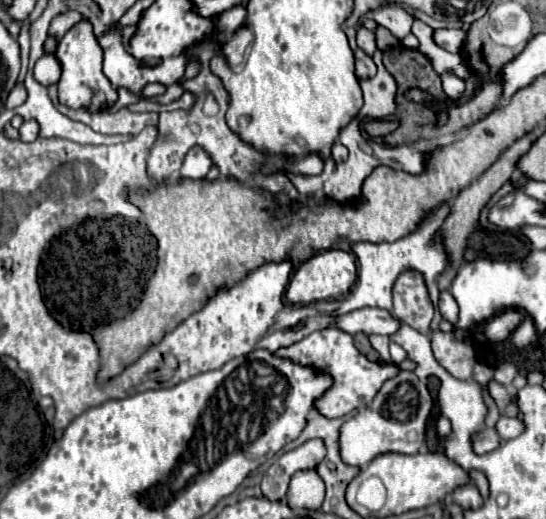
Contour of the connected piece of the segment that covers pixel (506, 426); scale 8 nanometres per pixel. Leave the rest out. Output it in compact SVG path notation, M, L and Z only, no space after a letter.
M501 414L501 418L499 418L499 422L497 422L497 434L503 438L503 440L511 440L511 438L517 438L523 430L525 430L525 424L523 424L523 420L521 418L517 418L517 416L503 416Z

